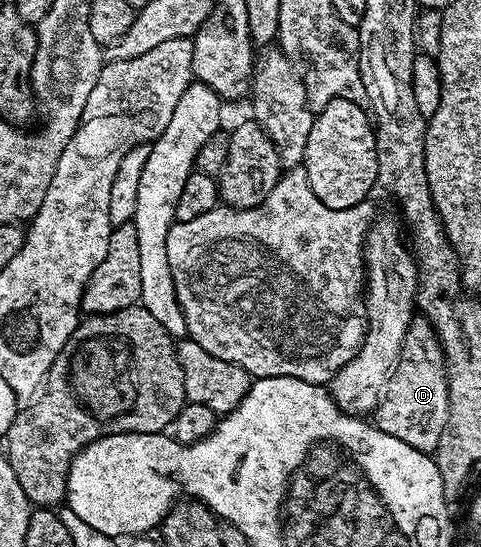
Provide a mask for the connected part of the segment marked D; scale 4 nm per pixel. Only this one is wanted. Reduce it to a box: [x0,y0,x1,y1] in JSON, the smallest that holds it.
[375,318,449,453]

